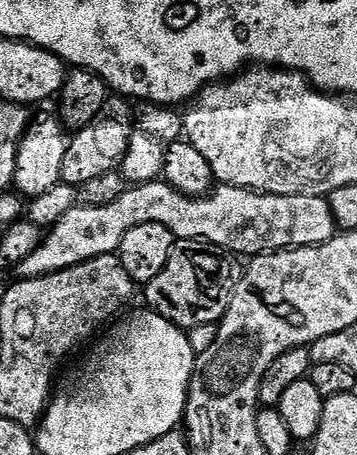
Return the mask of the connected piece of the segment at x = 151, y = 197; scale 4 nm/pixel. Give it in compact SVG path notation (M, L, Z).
M164 179L137 183L129 187L126 193L119 193L108 203L85 203L82 209L67 210L58 219L53 231L46 234L40 247L16 266L16 276L21 279L42 277L48 273L63 271L67 267L75 267L79 263L87 263L108 253L116 254L129 233L137 227L143 227L143 223L163 223L168 229L173 230L174 238L181 240L182 237L182 242L204 241L206 245L218 245L238 255L264 255L283 249L322 245L339 233L339 220L330 205L329 197L259 193L255 189L241 189L238 185L224 183L218 184L208 195L191 197Z

